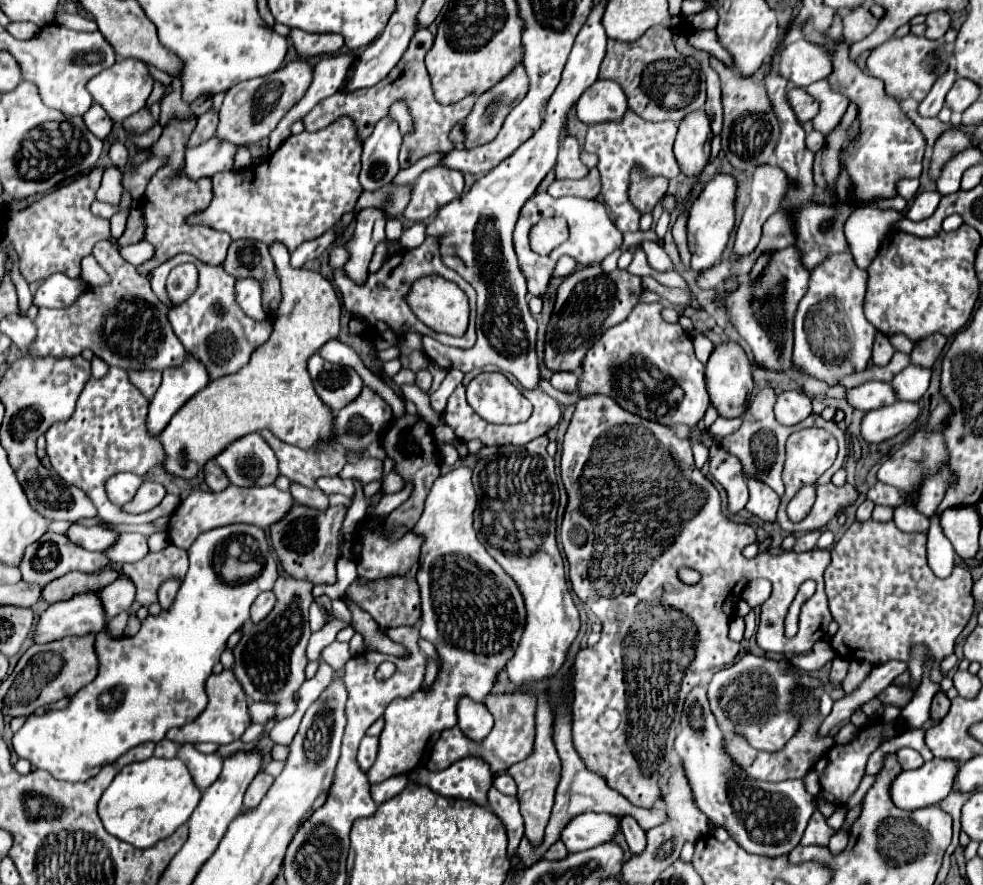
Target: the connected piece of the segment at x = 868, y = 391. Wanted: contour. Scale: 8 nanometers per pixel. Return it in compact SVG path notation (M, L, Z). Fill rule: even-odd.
M868 381L856 389L848 389L848 403L860 411L872 411L896 403L896 391L892 383Z

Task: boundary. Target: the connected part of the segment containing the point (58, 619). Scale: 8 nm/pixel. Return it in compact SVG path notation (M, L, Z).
M84 591L68 601L52 603L38 621L36 643L56 641L68 635L100 633L108 625L108 617L100 599L100 591Z

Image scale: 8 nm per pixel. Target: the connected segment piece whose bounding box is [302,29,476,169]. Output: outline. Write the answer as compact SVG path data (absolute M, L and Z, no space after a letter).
M418 29L416 35L412 37L408 51L404 53L404 59L400 59L400 63L388 73L388 77L384 77L374 87L366 87L360 91L352 91L352 93L338 91L332 97L326 97L302 119L304 127L306 129L324 129L324 127L332 125L334 121L338 121L340 117L350 117L356 125L358 141L364 143L368 139L368 135L372 133L374 125L388 115L390 105L394 101L402 99L410 111L410 117L412 117L412 131L408 135L404 135L402 151L400 151L400 167L406 169L406 167L414 165L418 159L430 155L430 153L436 153L436 151L444 151L444 153L452 151L454 143L448 139L448 133L456 121L462 121L468 117L468 111L472 111L476 97L468 95L454 105L440 105L434 99L432 89L430 89L428 71L424 67L424 57L432 49L432 43L434 43L434 35L428 29Z

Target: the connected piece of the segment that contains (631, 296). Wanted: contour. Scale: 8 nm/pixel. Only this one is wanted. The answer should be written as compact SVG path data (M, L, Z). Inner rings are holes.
M590 265L580 267L572 275L564 277L562 285L558 287L554 313L546 331L544 365L550 371L578 371L590 347L600 339L604 331L616 323L626 321L632 309L640 303L644 291L646 289L642 287L642 279L630 275L624 269L606 273L600 265Z

